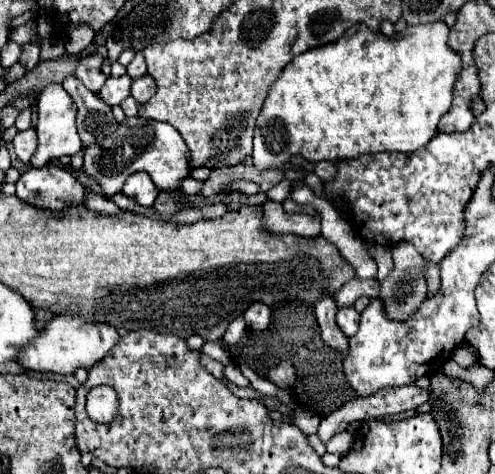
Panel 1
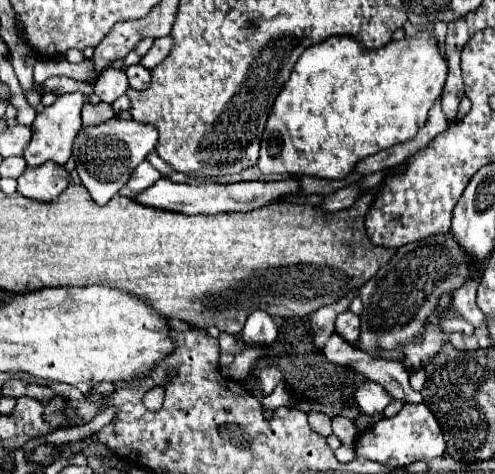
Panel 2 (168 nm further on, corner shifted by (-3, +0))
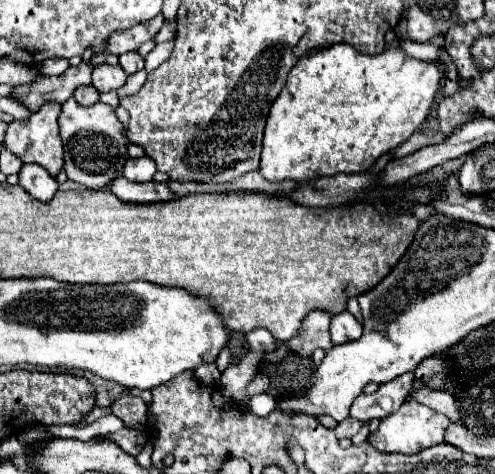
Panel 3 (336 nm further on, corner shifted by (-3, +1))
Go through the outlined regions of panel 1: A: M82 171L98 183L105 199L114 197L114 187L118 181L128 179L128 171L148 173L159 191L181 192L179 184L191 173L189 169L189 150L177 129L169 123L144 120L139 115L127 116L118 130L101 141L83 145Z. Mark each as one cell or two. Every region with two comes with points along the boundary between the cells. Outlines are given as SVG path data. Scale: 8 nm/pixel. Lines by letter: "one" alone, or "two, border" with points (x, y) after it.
A: one

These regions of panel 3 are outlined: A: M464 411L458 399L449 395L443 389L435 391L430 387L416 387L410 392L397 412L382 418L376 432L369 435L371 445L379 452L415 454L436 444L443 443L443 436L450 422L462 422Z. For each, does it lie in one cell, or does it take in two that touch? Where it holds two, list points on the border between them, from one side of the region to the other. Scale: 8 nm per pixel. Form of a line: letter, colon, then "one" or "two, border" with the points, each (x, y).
A: two, border (410, 398), (442, 413), (450, 421)

